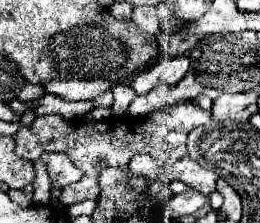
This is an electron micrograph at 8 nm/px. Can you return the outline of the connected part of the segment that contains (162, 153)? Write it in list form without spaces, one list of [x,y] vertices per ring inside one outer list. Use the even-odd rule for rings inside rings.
[[[178,103],[178,105],[172,105],[172,107],[166,107],[166,109],[158,109],[158,111],[152,111],[144,117],[130,117],[130,115],[124,115],[124,117],[108,117],[108,119],[102,119],[102,121],[84,121],[84,119],[74,119],[74,121],[66,121],[64,117],[60,115],[40,115],[34,119],[30,131],[38,137],[40,141],[40,147],[42,147],[44,153],[40,155],[40,161],[46,165],[46,173],[50,175],[50,181],[52,181],[52,187],[54,189],[62,189],[60,193],[60,201],[64,205],[72,205],[72,203],[78,203],[78,201],[84,201],[84,199],[96,199],[100,189],[98,189],[98,173],[100,173],[100,167],[104,165],[114,165],[114,167],[122,167],[126,173],[128,173],[128,185],[132,189],[132,193],[144,193],[146,187],[150,191],[152,185],[158,185],[158,183],[152,183],[148,181],[146,177],[136,177],[130,173],[128,169],[128,163],[134,155],[150,155],[156,159],[156,165],[160,169],[156,169],[156,177],[160,179],[160,183],[170,183],[170,181],[182,181],[202,193],[212,193],[216,189],[216,179],[218,175],[214,171],[208,171],[204,167],[200,167],[196,161],[190,159],[188,155],[188,149],[186,149],[186,137],[192,129],[208,123],[212,117],[210,111],[198,107],[196,103]]]

